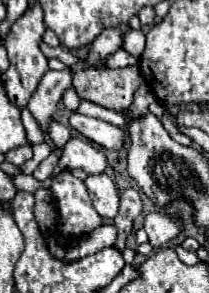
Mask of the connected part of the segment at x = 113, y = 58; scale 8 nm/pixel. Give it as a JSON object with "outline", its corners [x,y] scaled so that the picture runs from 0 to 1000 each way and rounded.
{"outline":[[[593,167],[545,174],[545,181],[517,188],[517,201],[507,201],[507,222],[536,229],[536,235],[555,235],[555,229],[612,229],[612,222],[651,222],[651,215],[660,215],[660,201],[632,195],[632,188],[612,188]]]}

